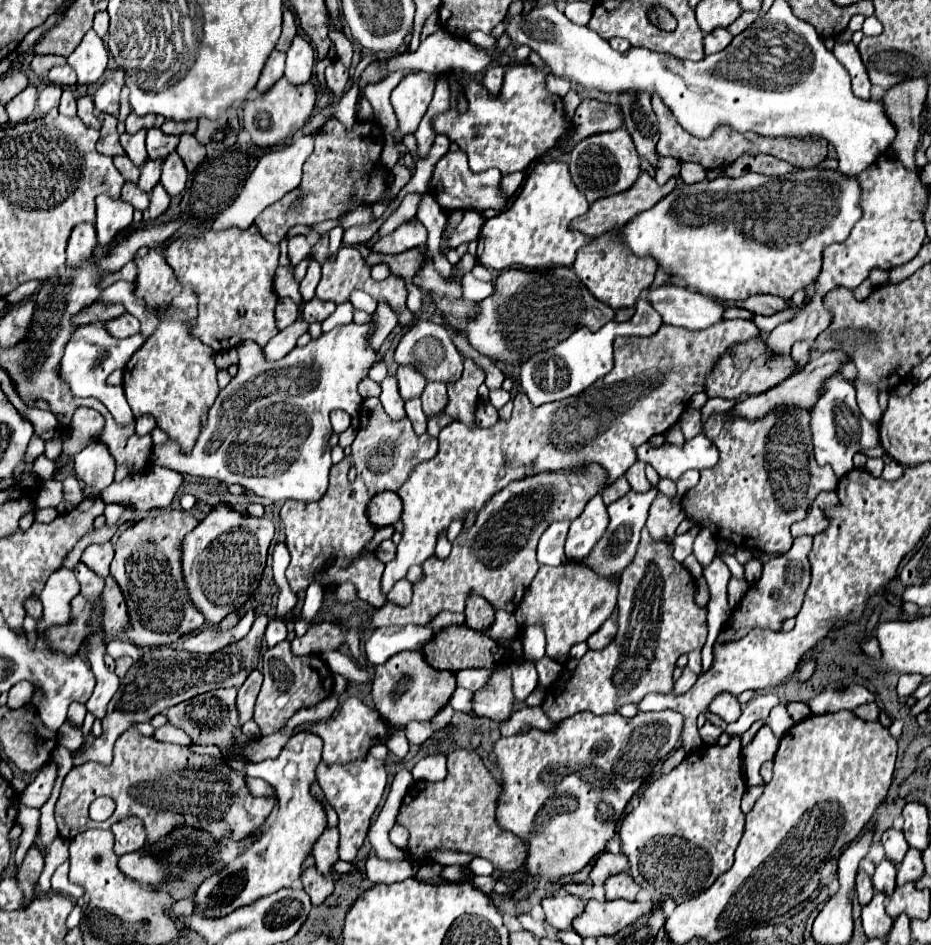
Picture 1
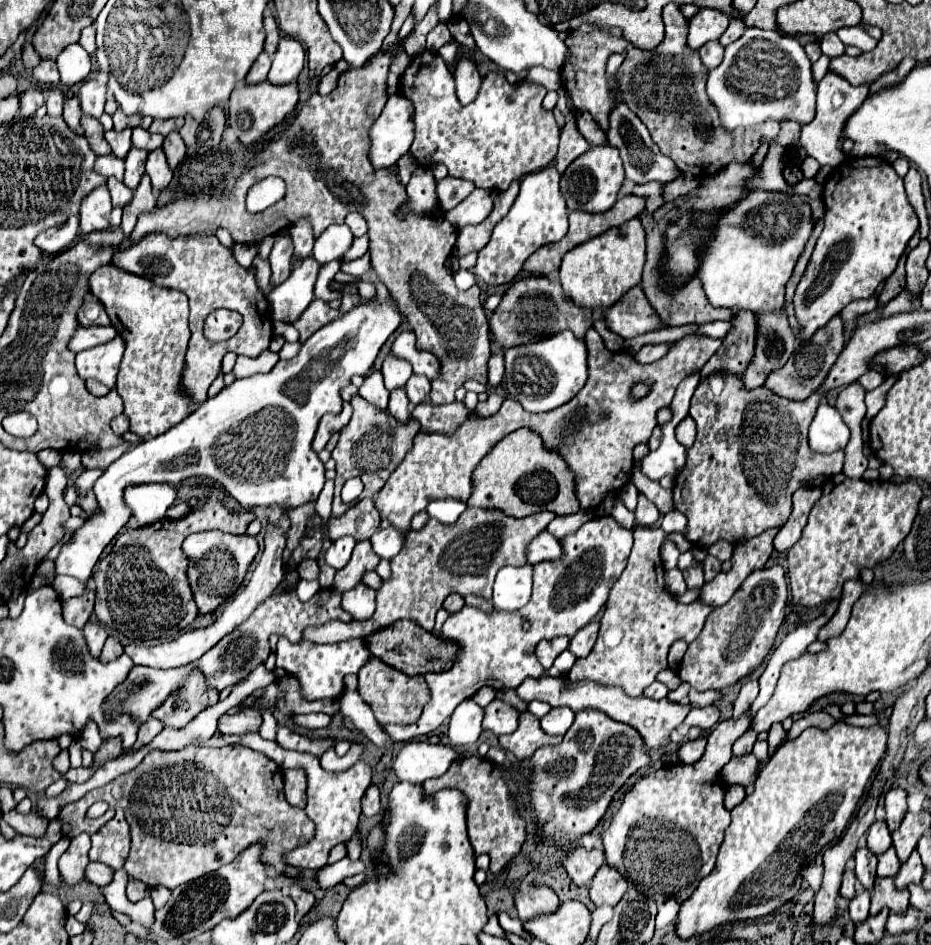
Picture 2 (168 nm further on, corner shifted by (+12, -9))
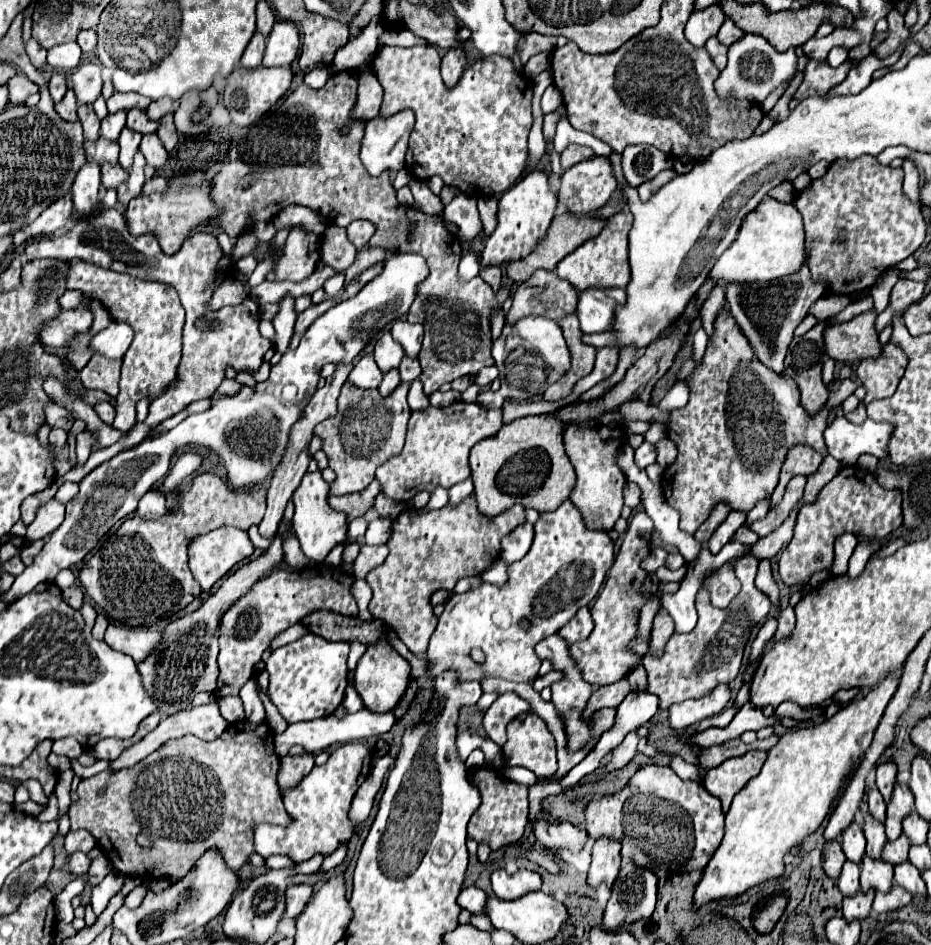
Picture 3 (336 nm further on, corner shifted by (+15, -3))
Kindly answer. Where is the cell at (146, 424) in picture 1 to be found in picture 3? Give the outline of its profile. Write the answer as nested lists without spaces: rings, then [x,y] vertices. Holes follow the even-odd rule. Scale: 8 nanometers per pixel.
[[[97,402],[95,412],[97,412],[97,416],[99,416],[105,424],[113,424],[113,418],[115,418],[115,408],[113,408],[109,402]]]

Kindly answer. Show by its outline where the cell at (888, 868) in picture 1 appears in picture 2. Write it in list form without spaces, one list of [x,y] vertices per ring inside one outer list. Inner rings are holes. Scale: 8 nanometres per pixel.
[[[858,848],[854,854],[856,860],[856,878],[864,890],[872,890],[876,880],[876,856],[868,848]]]

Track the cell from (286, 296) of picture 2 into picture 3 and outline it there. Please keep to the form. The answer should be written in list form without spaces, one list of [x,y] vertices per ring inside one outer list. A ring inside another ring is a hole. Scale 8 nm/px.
[[[291,296],[283,298],[283,300],[279,302],[281,310],[279,310],[279,314],[275,316],[275,320],[273,320],[275,336],[271,338],[271,344],[273,344],[273,348],[275,348],[277,352],[281,352],[281,354],[287,352],[289,342],[291,342],[291,336],[293,336],[293,326],[295,326],[295,318],[297,318],[297,314],[293,312],[293,302],[295,302],[295,298],[291,298]]]

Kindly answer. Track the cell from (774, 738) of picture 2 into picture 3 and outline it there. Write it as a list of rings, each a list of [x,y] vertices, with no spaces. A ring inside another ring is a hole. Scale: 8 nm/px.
[[[749,752],[745,756],[729,758],[721,766],[711,768],[703,780],[703,786],[709,794],[721,800],[721,808],[727,814],[733,796],[747,786],[751,778],[761,772],[761,766],[767,758],[767,752]]]

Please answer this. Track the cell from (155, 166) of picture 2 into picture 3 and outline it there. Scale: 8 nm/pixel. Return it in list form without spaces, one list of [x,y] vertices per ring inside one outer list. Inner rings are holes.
[[[155,132],[143,136],[143,140],[141,140],[141,144],[139,144],[139,150],[143,152],[147,164],[151,164],[151,166],[155,166],[155,168],[163,166],[165,160],[167,160],[167,150],[165,150],[163,142],[159,140],[159,136],[157,136]]]

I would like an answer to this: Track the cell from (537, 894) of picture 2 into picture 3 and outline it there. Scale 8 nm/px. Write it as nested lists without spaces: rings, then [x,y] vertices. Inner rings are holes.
[[[519,868],[515,872],[507,870],[495,870],[491,874],[491,888],[495,896],[509,900],[509,898],[519,898],[527,892],[535,892],[541,888],[541,876],[537,872]]]

